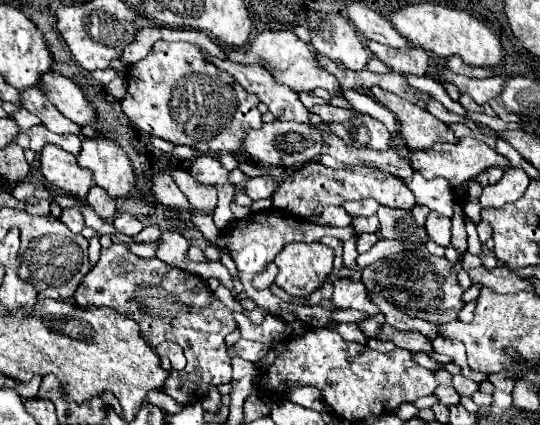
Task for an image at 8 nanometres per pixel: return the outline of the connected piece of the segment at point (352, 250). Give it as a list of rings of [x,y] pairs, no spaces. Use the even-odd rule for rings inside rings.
[[[354,234],[350,240],[344,242],[344,264],[346,266],[356,266],[356,256],[358,256],[358,252],[356,252],[356,240],[358,240],[358,236]]]

